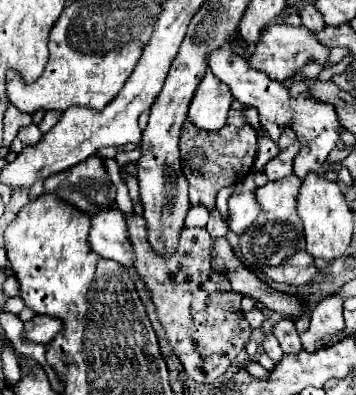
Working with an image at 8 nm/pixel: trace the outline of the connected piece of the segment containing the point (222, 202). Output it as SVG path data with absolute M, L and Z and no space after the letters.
M232 186L222 188L216 196L216 208L218 208L220 216L224 218L224 222L228 222L228 198L230 198L230 194L232 194Z

